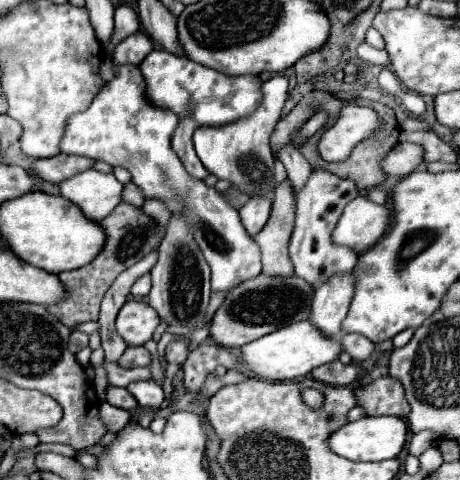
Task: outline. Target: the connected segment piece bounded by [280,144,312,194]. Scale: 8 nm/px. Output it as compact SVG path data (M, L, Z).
M288 144L280 152L280 160L282 160L284 168L286 168L286 180L292 184L294 192L298 194L304 188L306 180L310 178L310 174L312 174L310 164L302 158L302 154L298 152L298 146L296 144Z

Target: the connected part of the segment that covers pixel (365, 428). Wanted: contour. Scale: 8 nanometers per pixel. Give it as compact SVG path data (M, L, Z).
M364 416L356 422L348 422L336 432L328 436L328 448L348 460L356 462L380 462L388 458L396 458L406 442L408 436L408 426L402 418L396 416Z

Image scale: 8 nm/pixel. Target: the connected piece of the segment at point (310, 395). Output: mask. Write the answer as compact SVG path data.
M304 388L304 390L302 390L302 400L304 400L304 404L306 404L308 408L312 408L312 410L322 408L322 404L324 404L322 392L318 392L318 390L314 390L314 388Z

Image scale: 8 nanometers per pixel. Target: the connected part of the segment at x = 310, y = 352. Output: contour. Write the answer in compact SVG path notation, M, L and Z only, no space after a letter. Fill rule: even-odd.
M296 322L266 334L240 348L240 362L252 376L260 380L294 380L310 374L320 364L328 364L342 352L340 342L322 336L310 322Z

